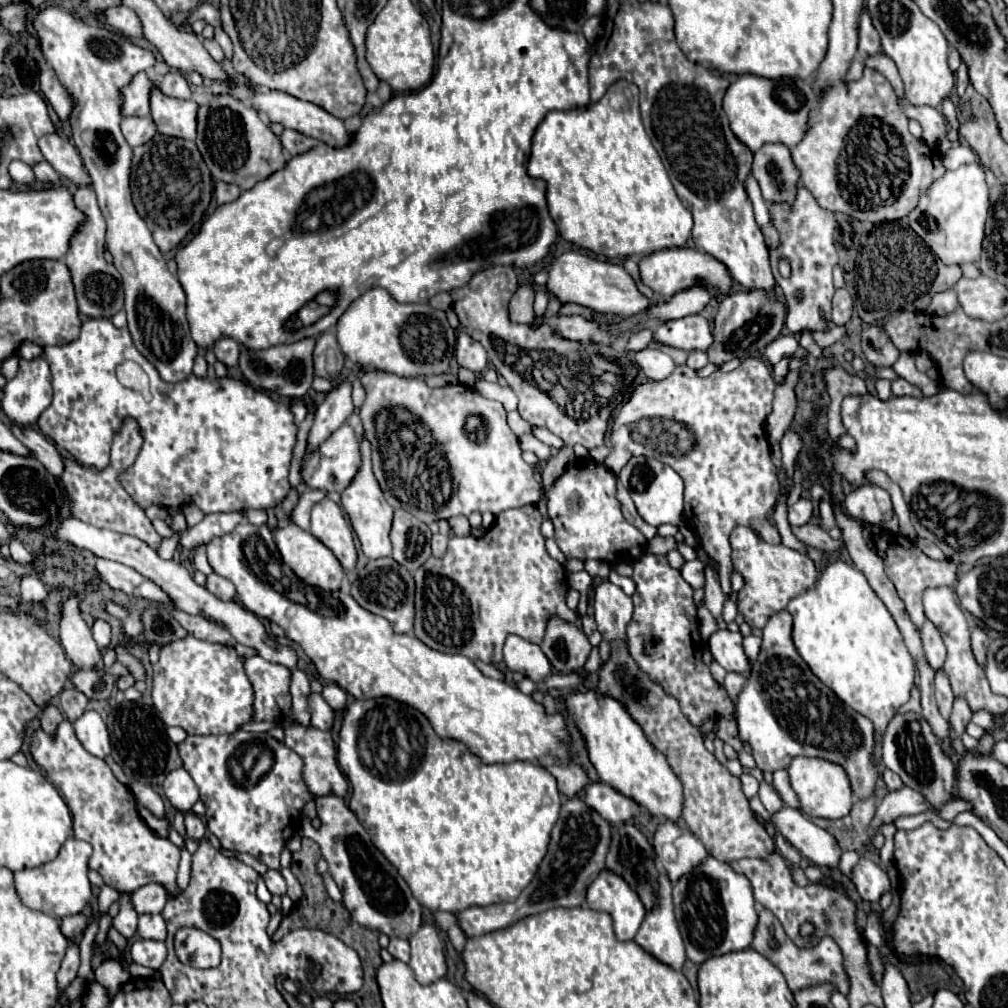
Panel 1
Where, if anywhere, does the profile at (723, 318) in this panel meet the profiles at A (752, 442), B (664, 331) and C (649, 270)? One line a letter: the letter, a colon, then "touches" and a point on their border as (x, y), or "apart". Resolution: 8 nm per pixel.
A: touches (751, 356)
B: touches (712, 336)
C: touches (728, 294)

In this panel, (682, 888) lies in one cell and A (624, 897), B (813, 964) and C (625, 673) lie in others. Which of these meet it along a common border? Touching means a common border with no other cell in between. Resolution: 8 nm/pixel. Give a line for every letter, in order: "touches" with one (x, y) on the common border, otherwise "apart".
A: apart
B: touches (754, 929)
C: touches (718, 859)

